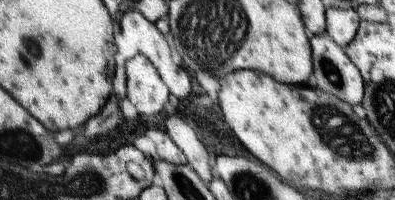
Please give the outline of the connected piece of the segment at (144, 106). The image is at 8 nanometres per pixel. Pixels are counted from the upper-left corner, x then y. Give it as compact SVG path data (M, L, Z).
M137 52L126 60L126 87L127 98L137 108L139 115L155 116L163 112L163 106L169 102L169 88L163 83L159 72L146 56Z

